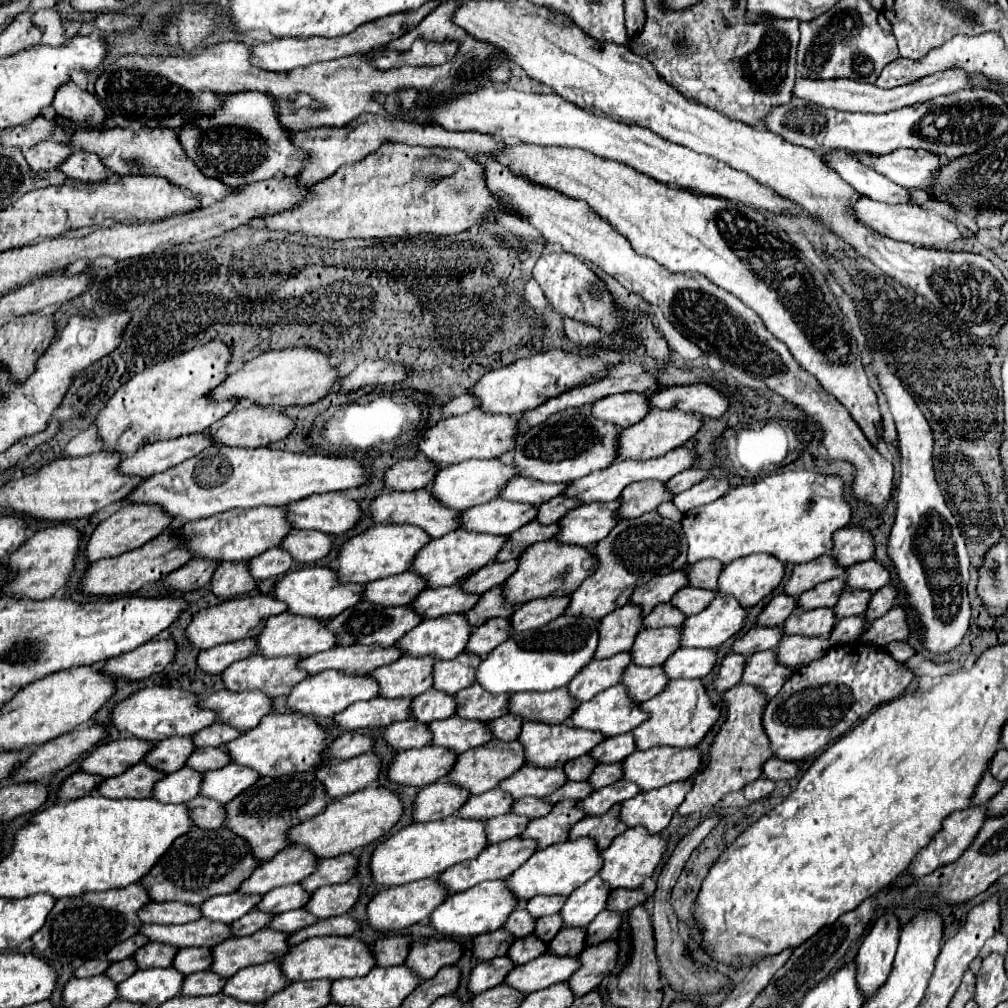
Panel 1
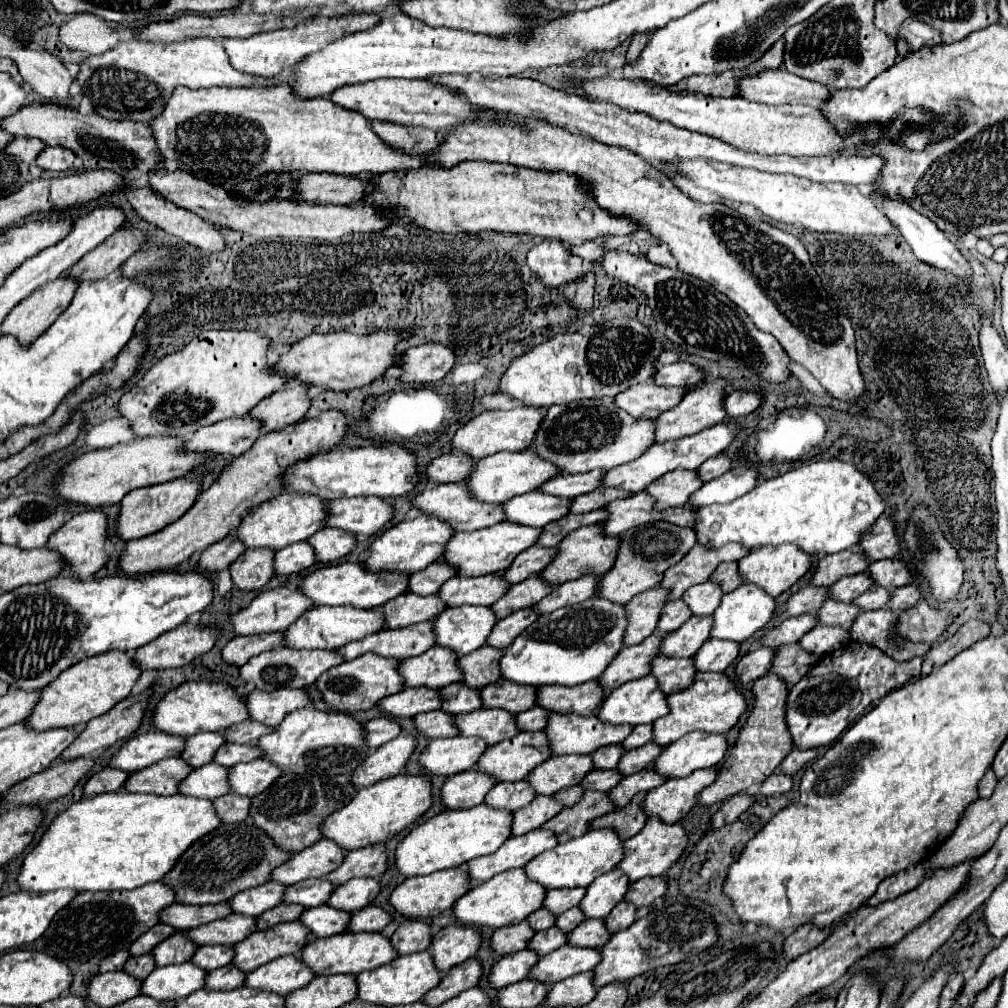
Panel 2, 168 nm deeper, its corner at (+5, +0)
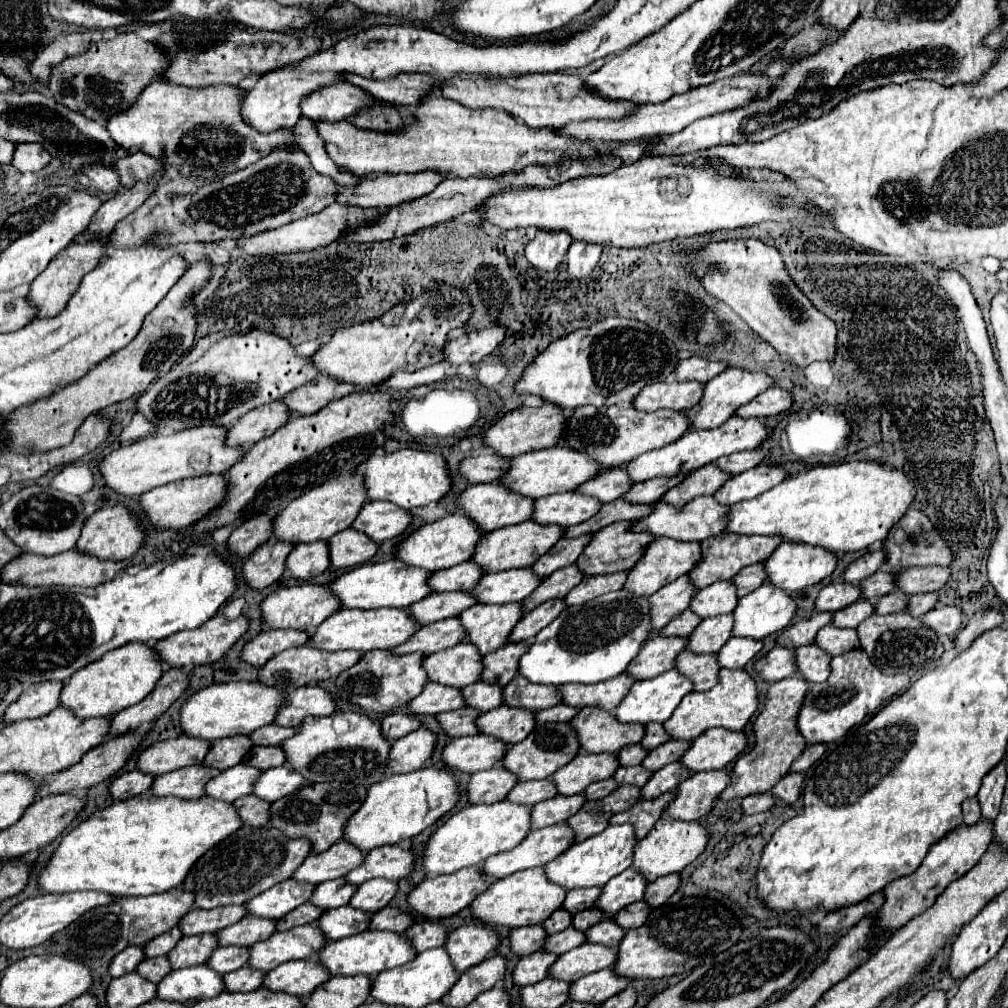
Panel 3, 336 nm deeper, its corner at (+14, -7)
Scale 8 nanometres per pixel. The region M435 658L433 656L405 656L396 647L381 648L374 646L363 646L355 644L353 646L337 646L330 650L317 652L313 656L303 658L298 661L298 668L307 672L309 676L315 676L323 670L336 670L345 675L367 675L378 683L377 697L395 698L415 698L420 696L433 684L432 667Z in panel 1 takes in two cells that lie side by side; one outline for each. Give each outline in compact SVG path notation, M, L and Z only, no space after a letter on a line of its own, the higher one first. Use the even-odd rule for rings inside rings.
M337 646L330 650L317 652L313 656L298 661L298 668L307 672L309 676L315 676L323 670L336 670L345 675L367 675L367 672L375 671L401 658L403 653L396 647L381 648L374 646Z
M405 656L386 664L375 671L367 672L367 676L378 683L377 697L415 698L420 696L433 684L433 656Z

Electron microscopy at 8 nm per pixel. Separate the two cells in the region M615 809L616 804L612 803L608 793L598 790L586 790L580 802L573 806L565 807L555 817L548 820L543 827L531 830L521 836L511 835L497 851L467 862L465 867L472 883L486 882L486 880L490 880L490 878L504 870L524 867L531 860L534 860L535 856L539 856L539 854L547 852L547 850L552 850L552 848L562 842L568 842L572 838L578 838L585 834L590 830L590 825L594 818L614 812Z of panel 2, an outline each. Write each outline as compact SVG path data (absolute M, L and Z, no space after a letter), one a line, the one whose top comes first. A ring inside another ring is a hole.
M586 790L580 802L565 807L542 828L552 830L556 834L556 839L559 839L559 843L568 842L589 831L594 818L614 812L615 809L616 804L612 803L608 793Z
M541 827L521 836L511 835L497 851L474 858L474 860L467 862L465 867L473 884L486 882L486 880L490 880L490 878L504 870L524 867L531 860L534 860L535 856L539 856L539 854L547 852L547 850L552 850L558 844L560 843L559 839L556 839L556 834L552 830L546 830Z

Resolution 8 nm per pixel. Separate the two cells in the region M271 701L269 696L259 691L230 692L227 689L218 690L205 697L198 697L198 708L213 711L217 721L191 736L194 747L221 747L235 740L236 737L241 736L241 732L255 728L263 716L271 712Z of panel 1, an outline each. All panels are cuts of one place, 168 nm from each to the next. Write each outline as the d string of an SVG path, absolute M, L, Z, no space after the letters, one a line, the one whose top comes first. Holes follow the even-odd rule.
M222 689L205 697L198 697L198 708L213 711L217 722L232 728L250 730L259 724L263 716L271 712L269 696L259 691L230 692Z
M214 722L207 728L202 728L191 736L195 748L221 747L236 737L241 736L241 730L232 728L222 722Z

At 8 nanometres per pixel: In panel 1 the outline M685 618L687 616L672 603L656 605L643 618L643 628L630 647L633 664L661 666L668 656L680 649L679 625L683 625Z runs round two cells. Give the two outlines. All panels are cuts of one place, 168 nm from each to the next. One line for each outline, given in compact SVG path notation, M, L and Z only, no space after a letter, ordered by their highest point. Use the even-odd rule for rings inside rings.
M672 603L658 604L643 618L643 627L650 629L679 627L683 625L685 618L687 616L674 608Z
M643 627L630 647L633 664L641 667L661 666L668 656L680 649L679 627L650 629Z

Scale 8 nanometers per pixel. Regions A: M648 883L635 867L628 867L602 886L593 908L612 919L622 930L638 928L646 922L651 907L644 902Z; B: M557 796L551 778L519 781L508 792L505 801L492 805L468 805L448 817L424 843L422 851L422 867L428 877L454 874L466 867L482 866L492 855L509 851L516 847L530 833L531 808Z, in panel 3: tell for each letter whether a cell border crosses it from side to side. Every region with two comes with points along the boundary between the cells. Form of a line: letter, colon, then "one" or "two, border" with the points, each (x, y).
A: two, border (642, 900), (630, 902), (611, 918)
B: two, border (505, 801), (526, 804), (531, 807)

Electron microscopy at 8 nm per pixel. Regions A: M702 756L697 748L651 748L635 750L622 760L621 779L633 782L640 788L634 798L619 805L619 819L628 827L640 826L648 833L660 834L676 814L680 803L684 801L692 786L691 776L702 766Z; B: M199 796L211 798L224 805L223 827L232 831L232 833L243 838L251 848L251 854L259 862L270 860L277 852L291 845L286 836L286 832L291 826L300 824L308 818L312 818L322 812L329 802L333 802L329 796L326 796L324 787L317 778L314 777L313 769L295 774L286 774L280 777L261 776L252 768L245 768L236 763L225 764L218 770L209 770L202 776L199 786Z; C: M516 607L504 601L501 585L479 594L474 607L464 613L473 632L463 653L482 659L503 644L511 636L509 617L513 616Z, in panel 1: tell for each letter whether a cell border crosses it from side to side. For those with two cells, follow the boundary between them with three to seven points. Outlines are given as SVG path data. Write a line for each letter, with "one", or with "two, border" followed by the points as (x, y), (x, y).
A: two, border (690, 779), (674, 781), (653, 789), (641, 791)
B: two, border (261, 776), (238, 795), (223, 804)
C: two, border (508, 619), (497, 616), (487, 619), (473, 629)

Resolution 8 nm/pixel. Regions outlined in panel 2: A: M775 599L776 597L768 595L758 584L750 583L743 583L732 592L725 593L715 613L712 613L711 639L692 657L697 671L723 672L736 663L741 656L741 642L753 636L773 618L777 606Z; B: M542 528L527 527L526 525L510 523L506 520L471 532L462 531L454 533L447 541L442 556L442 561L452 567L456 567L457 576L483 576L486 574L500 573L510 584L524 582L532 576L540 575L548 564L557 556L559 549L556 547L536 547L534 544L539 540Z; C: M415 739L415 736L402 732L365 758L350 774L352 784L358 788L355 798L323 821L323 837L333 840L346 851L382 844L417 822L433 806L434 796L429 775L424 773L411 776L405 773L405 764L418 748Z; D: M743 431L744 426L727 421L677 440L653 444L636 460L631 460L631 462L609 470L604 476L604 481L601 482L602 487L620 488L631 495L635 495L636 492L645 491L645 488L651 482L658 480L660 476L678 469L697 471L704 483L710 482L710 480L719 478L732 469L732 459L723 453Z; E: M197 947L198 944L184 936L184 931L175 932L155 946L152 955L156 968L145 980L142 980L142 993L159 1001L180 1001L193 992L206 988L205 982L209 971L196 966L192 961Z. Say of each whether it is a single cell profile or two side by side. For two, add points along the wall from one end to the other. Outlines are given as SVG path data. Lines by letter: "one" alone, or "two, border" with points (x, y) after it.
A: two, border (711, 639), (732, 639), (740, 643)
B: two, border (534, 545), (522, 551), (502, 573)
C: two, border (404, 772), (375, 781), (358, 789)
D: two, border (722, 453), (709, 457), (695, 470)
E: two, border (191, 961), (173, 964), (156, 967)

